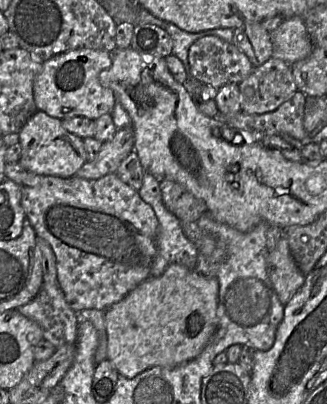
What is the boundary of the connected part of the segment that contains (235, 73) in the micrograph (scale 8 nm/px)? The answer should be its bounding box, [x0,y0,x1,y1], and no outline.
[188,35,253,91]

